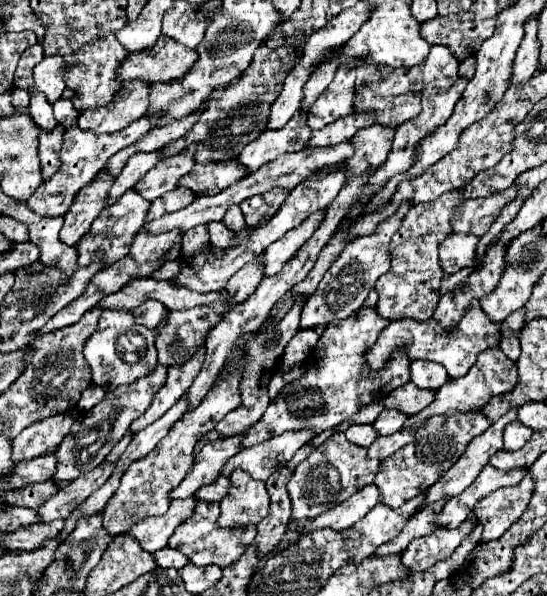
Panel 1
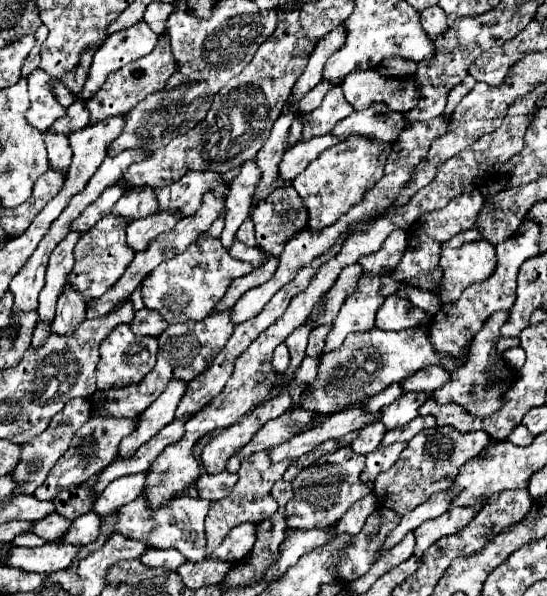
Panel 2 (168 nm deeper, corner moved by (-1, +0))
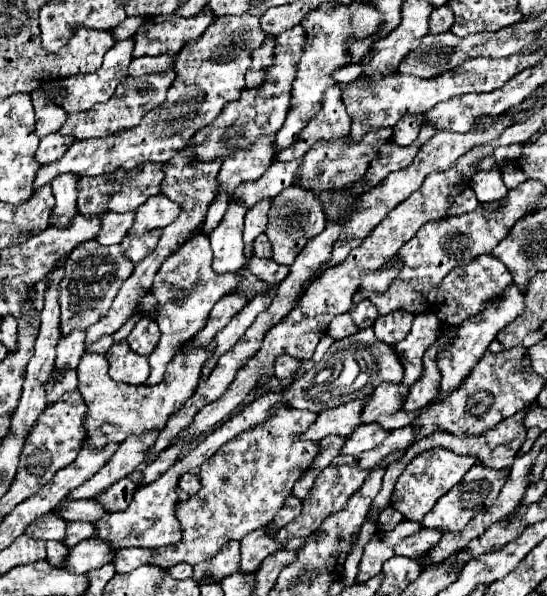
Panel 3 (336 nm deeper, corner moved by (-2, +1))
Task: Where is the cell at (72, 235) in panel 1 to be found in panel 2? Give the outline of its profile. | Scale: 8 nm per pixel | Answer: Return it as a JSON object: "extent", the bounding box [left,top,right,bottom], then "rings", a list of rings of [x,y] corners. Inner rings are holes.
{"extent":[31,231,77,347],"rings":[[[69,231],[69,235],[53,249],[51,259],[49,259],[49,267],[47,267],[47,277],[45,277],[45,287],[39,295],[39,325],[33,333],[33,341],[31,347],[39,347],[45,343],[45,337],[49,335],[49,325],[55,317],[55,303],[63,291],[63,285],[67,281],[67,275],[73,269],[73,247],[77,243],[77,233]]]}

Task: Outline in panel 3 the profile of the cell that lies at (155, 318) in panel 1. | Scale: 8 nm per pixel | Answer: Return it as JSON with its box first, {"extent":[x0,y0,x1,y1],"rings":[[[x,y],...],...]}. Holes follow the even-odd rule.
{"extent":[126,318,160,356],"rings":[[[142,318],[140,322],[136,322],[136,326],[132,328],[126,342],[128,342],[130,350],[134,350],[136,354],[148,356],[150,352],[154,352],[156,344],[158,344],[158,336],[160,336],[158,326],[152,320]]]}

